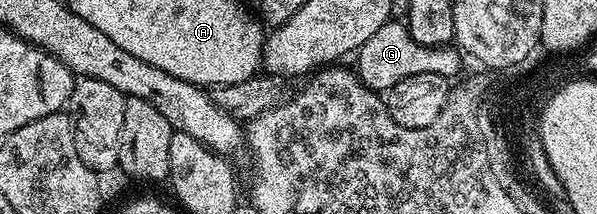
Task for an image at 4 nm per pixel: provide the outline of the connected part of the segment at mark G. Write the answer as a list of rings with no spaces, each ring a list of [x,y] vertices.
[[[389,21],[377,29],[355,52],[354,70],[360,76],[360,80],[367,87],[377,93],[387,93],[398,81],[406,77],[412,77],[418,73],[438,73],[445,77],[453,77],[460,71],[460,59],[462,55],[455,46],[427,47],[414,41],[414,37],[408,31],[407,26],[400,21]]]

